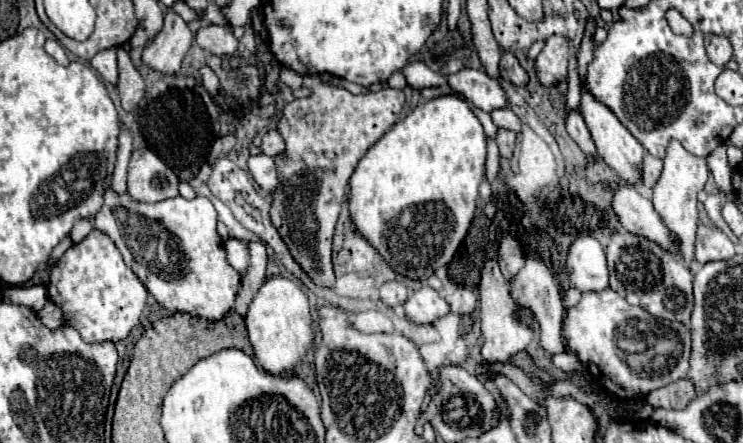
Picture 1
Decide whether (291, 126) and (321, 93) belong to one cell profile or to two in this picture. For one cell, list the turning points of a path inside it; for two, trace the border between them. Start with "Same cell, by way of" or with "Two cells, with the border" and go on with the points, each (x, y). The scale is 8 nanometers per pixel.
Same cell, by way of (307, 132)

